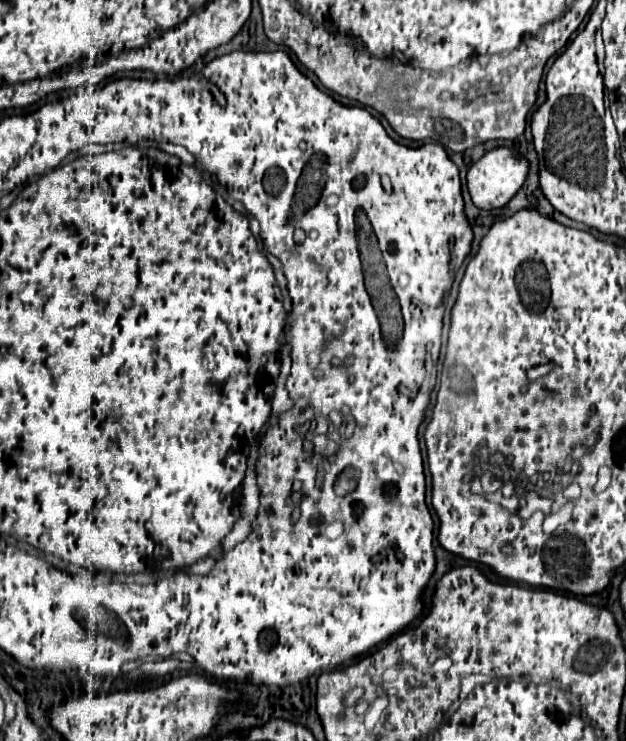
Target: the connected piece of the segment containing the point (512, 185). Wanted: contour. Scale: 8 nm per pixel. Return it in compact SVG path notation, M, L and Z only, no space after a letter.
M498 147L488 151L480 161L476 161L468 173L466 173L466 185L468 185L468 193L472 197L472 203L478 209L500 209L504 207L514 195L516 191L522 187L524 179L528 175L528 161L518 155L514 149L508 147Z

